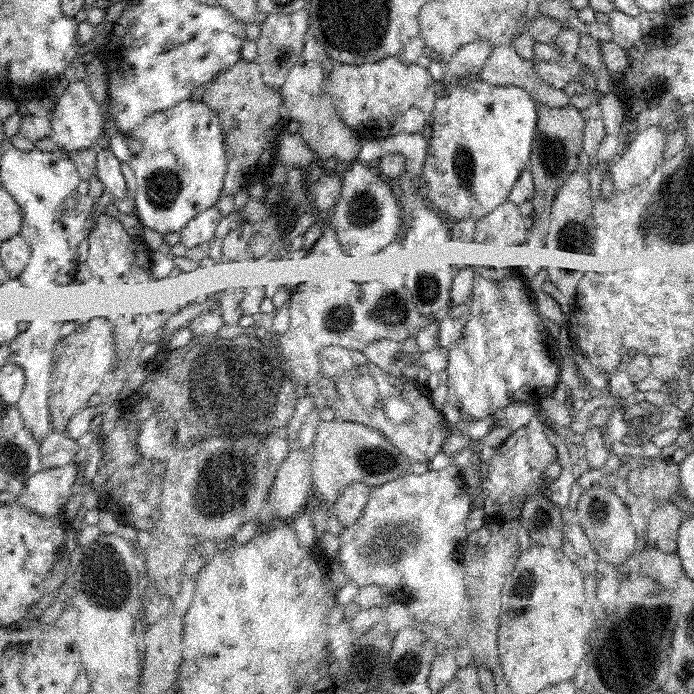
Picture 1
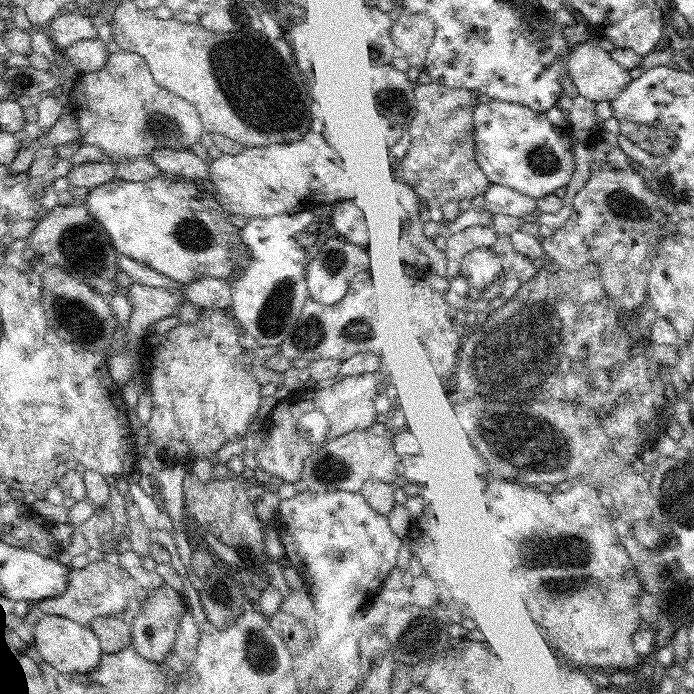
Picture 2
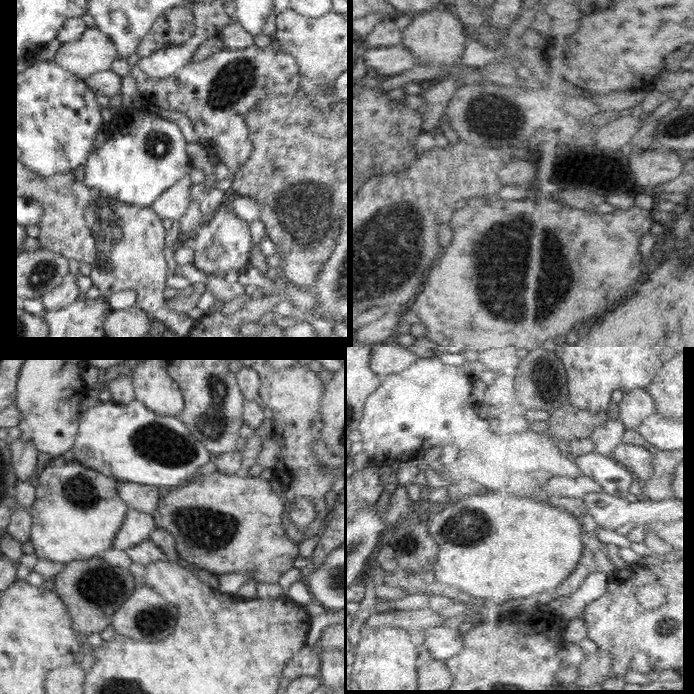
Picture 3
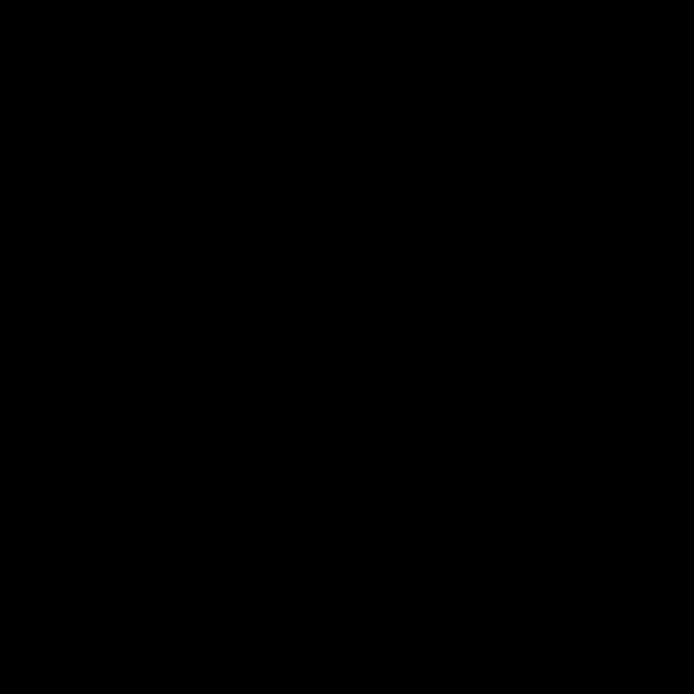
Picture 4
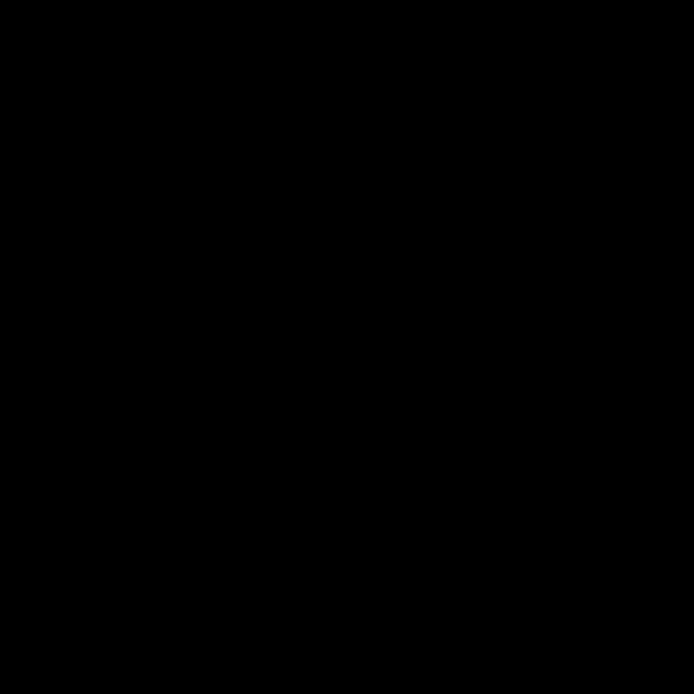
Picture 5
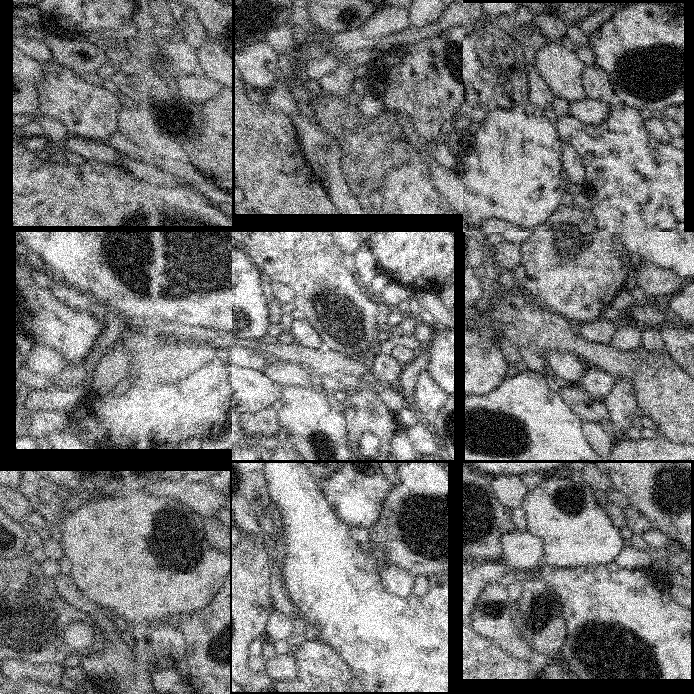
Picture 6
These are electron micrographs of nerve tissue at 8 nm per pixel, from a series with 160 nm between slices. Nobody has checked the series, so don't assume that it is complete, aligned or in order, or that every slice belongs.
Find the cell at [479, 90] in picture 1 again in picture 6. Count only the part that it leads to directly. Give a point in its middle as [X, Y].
[577, 533]

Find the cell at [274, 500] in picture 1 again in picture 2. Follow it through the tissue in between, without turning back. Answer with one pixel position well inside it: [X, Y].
[419, 469]

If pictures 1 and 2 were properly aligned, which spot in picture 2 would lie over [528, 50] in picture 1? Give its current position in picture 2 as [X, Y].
[92, 147]

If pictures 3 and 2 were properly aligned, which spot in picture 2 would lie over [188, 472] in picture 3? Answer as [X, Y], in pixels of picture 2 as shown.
[253, 326]

